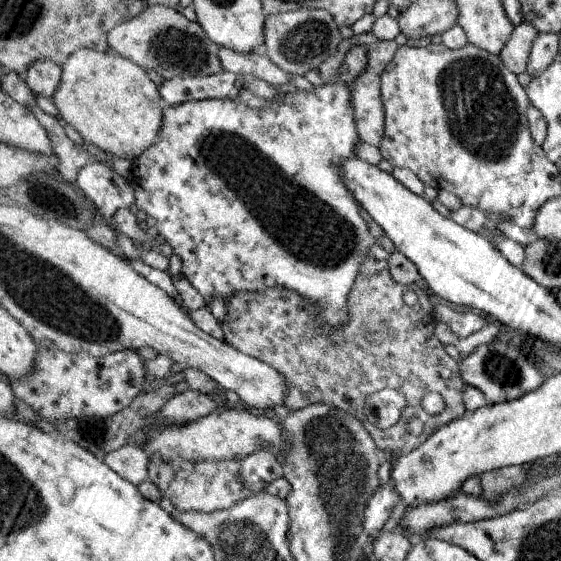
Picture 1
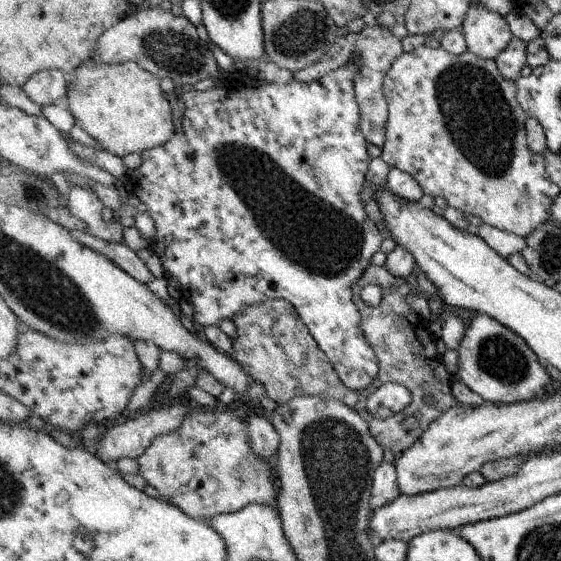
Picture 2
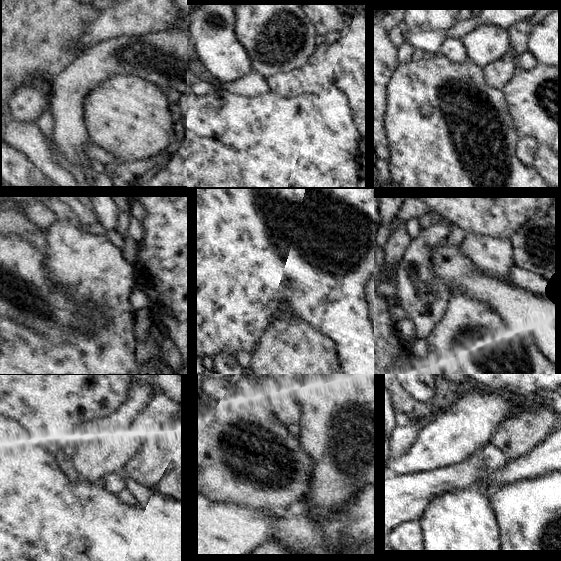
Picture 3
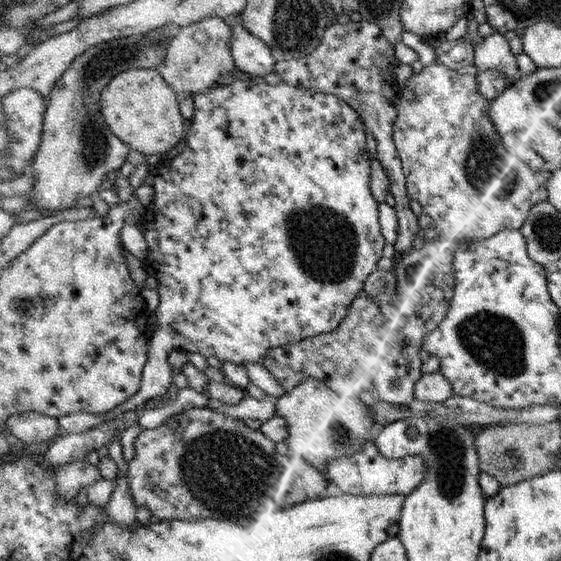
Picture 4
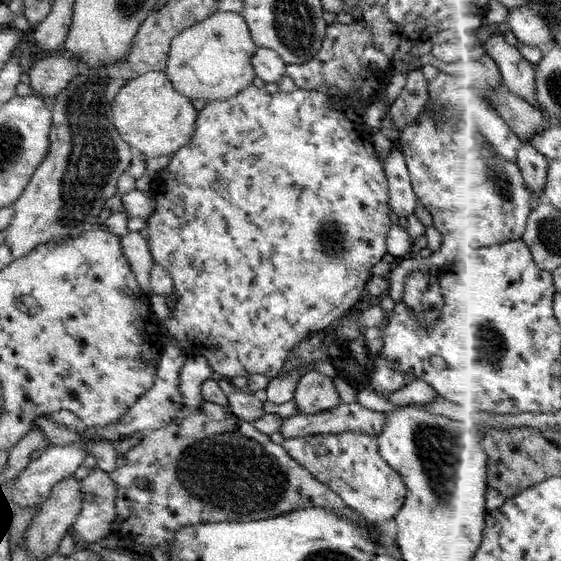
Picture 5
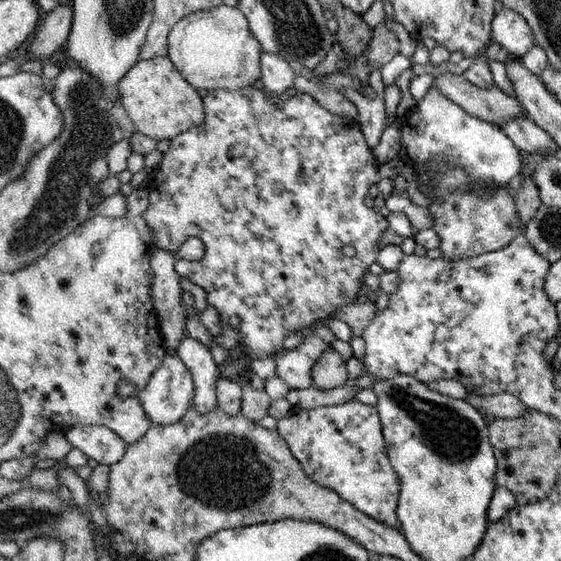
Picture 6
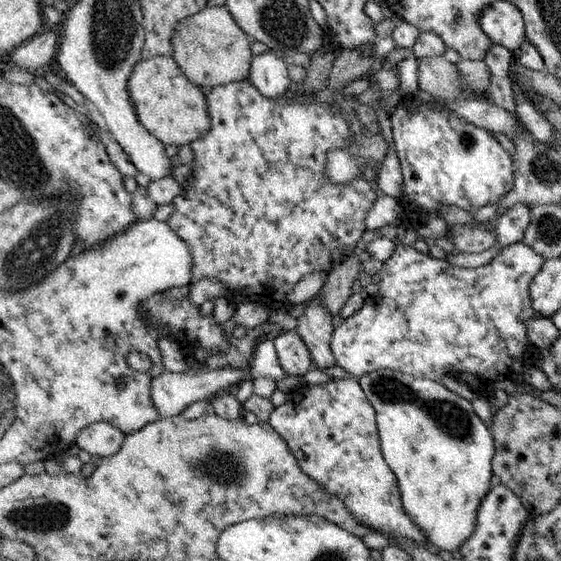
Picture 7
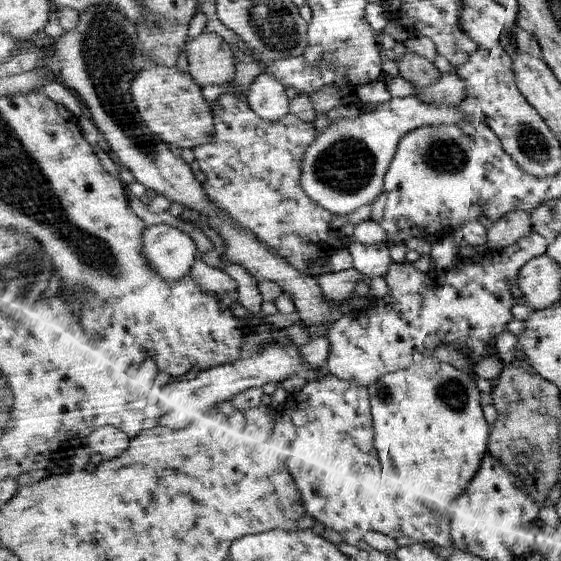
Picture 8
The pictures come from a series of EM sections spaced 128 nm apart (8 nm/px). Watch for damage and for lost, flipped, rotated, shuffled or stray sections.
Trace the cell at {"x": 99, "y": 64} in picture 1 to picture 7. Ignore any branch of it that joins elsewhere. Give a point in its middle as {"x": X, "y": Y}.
{"x": 169, "y": 105}

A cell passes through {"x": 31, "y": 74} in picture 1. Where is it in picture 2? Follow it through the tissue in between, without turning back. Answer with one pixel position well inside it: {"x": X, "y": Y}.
{"x": 45, "y": 88}

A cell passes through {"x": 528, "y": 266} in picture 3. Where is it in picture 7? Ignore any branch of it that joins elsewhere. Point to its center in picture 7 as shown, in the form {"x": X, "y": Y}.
{"x": 549, "y": 230}

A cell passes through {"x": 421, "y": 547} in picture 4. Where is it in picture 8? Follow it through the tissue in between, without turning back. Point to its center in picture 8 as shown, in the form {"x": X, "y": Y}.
{"x": 431, "y": 418}

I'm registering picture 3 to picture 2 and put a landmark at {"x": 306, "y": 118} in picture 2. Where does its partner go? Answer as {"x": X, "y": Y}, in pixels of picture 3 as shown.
{"x": 287, "y": 132}

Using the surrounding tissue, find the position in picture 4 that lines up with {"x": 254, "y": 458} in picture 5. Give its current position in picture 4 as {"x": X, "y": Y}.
{"x": 250, "y": 457}

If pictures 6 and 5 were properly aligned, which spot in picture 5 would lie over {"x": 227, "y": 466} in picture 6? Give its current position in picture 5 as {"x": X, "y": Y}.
{"x": 230, "y": 464}

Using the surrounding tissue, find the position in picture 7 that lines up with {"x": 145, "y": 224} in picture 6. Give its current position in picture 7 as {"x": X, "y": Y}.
{"x": 156, "y": 240}

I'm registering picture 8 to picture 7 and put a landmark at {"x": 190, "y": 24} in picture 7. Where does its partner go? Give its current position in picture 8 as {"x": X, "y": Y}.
{"x": 187, "y": 37}

